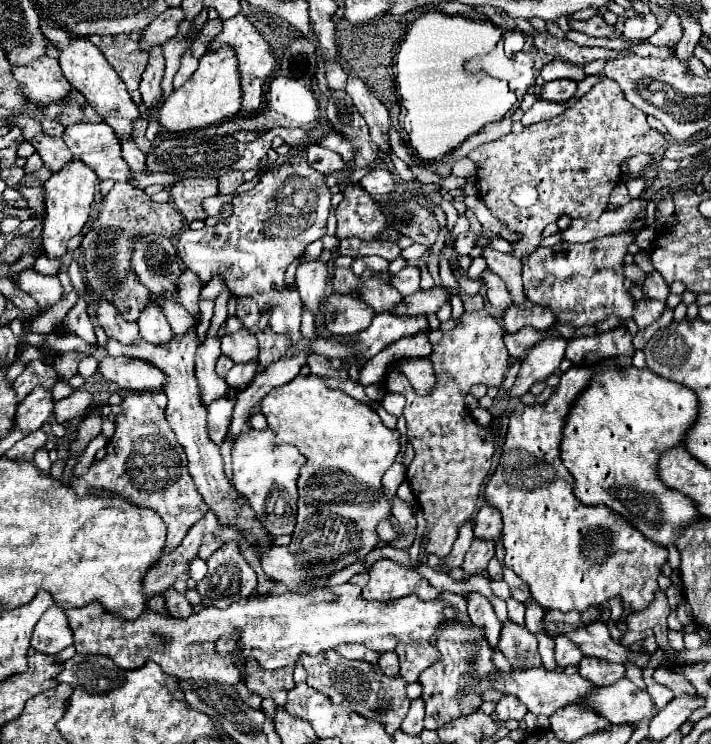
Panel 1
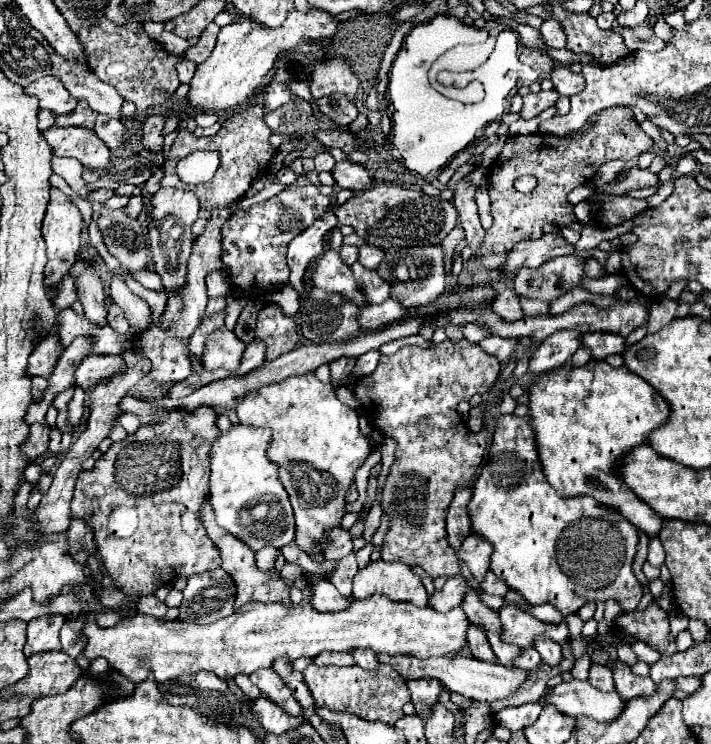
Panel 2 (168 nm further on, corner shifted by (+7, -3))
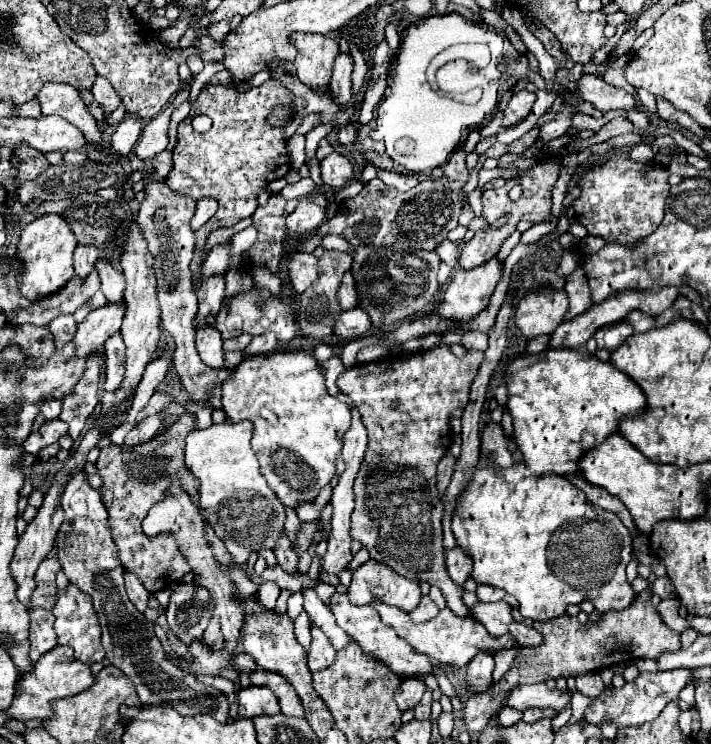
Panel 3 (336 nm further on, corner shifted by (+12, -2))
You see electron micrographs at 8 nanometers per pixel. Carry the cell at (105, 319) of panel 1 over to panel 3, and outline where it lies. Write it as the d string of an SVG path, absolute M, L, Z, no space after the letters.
M78 245L74 251L74 271L78 277L88 275L94 269L94 263L98 259L98 251L92 245Z

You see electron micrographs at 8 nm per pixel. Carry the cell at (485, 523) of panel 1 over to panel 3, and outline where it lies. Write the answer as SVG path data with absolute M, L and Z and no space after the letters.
M454 547L454 549L446 551L446 569L448 569L448 575L454 579L454 583L464 585L464 581L470 575L472 561L468 559L468 555L464 555L460 551L460 547Z

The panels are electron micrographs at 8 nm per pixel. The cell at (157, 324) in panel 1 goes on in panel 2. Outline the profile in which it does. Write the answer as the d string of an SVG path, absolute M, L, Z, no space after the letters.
M115 276L111 282L109 298L121 306L131 328L147 328L151 324L149 304L145 300L141 300L139 296L135 296L119 276Z

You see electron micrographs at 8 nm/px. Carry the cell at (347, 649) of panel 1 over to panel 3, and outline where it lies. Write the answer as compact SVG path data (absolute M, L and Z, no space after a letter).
M310 619L310 631L312 631L312 645L308 651L308 667L312 673L316 673L320 669L328 669L334 663L336 649L332 647L330 639L314 625L312 619Z

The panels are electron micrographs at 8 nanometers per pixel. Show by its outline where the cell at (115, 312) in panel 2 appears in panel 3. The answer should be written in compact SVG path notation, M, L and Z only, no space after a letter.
M116 333L104 343L104 355L106 355L106 383L102 385L104 391L116 393L124 381L124 341L122 335Z

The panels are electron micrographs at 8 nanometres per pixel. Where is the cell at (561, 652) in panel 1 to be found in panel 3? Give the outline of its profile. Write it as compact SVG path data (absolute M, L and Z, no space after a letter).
M512 621L508 631L518 639L520 645L526 645L526 647L538 647L540 645L540 633L530 625L524 625L520 621Z

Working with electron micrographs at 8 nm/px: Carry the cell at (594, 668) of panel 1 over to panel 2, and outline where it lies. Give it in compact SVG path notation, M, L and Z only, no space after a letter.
M591 664L589 668L589 678L587 678L595 688L603 690L603 692L611 692L615 690L615 682L613 682L613 674L609 666L601 666L601 664Z

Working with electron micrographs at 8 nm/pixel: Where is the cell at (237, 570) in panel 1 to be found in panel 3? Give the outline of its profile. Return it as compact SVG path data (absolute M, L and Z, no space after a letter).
M172 583L172 595L166 607L166 617L170 631L184 645L202 639L208 619L212 617L210 591L204 587L194 587L194 583Z

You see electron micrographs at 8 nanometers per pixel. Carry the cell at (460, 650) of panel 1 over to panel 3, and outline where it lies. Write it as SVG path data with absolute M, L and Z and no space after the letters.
M402 679L400 687L394 691L394 701L400 711L414 709L426 691L426 683L420 679Z

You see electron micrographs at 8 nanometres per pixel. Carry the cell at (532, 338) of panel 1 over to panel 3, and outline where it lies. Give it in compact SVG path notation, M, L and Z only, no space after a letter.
M480 331L464 333L460 345L466 347L466 349L480 349L480 351L486 351L486 347L488 347L488 335L486 335L486 333L480 333Z

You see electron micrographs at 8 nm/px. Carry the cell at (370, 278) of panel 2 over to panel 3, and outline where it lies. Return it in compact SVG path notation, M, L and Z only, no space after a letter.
M350 271L344 273L342 283L338 287L338 305L342 311L350 311L356 307L356 285Z

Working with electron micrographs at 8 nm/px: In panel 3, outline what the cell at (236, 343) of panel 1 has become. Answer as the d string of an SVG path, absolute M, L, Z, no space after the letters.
M202 327L196 329L196 351L200 355L200 359L208 365L208 367L216 367L220 369L224 365L224 349L222 349L222 337L214 327Z

